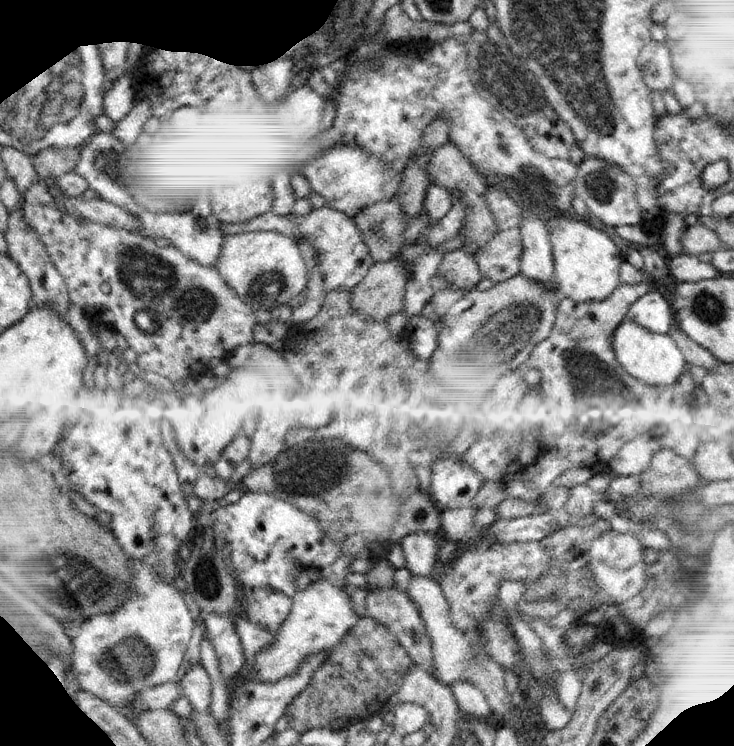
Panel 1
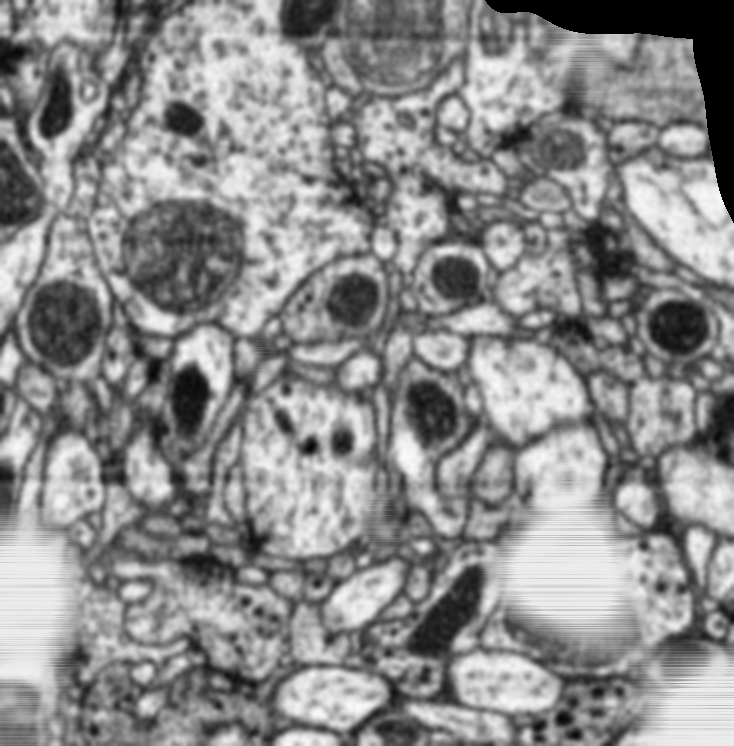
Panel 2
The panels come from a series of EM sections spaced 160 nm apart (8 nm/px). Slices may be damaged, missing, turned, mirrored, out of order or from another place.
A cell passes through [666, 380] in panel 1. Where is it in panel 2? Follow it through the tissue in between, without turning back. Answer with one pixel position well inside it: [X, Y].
[353, 604]

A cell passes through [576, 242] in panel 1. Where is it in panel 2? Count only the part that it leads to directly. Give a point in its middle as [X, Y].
[509, 684]

